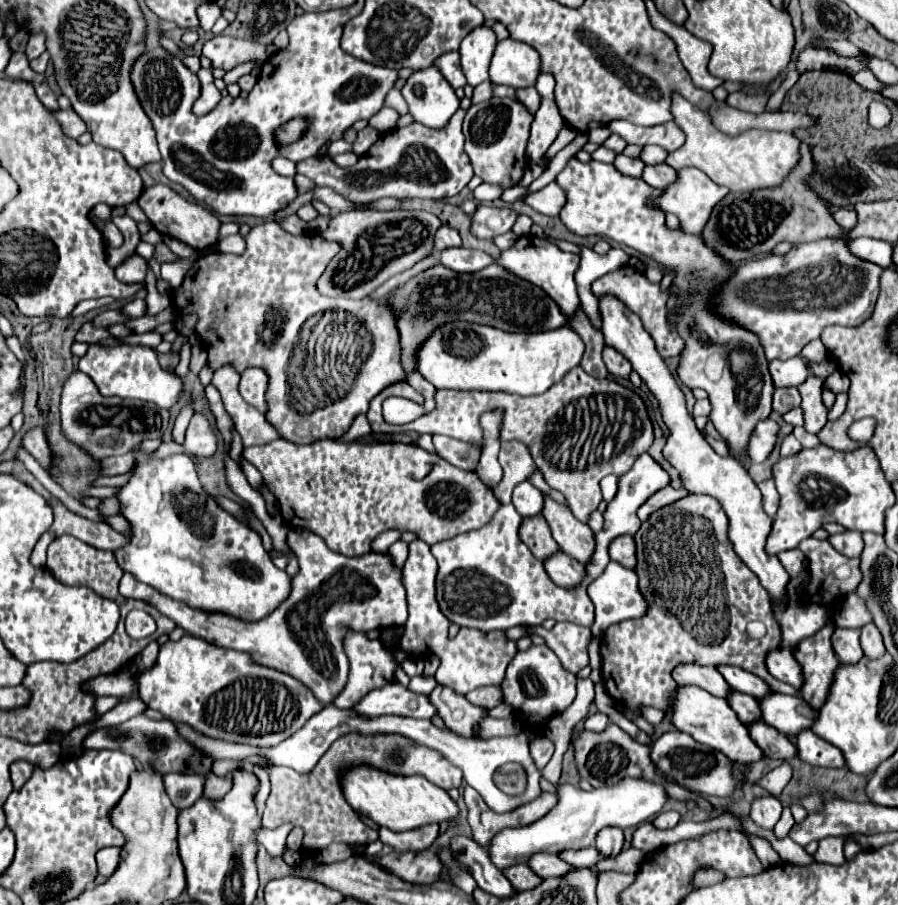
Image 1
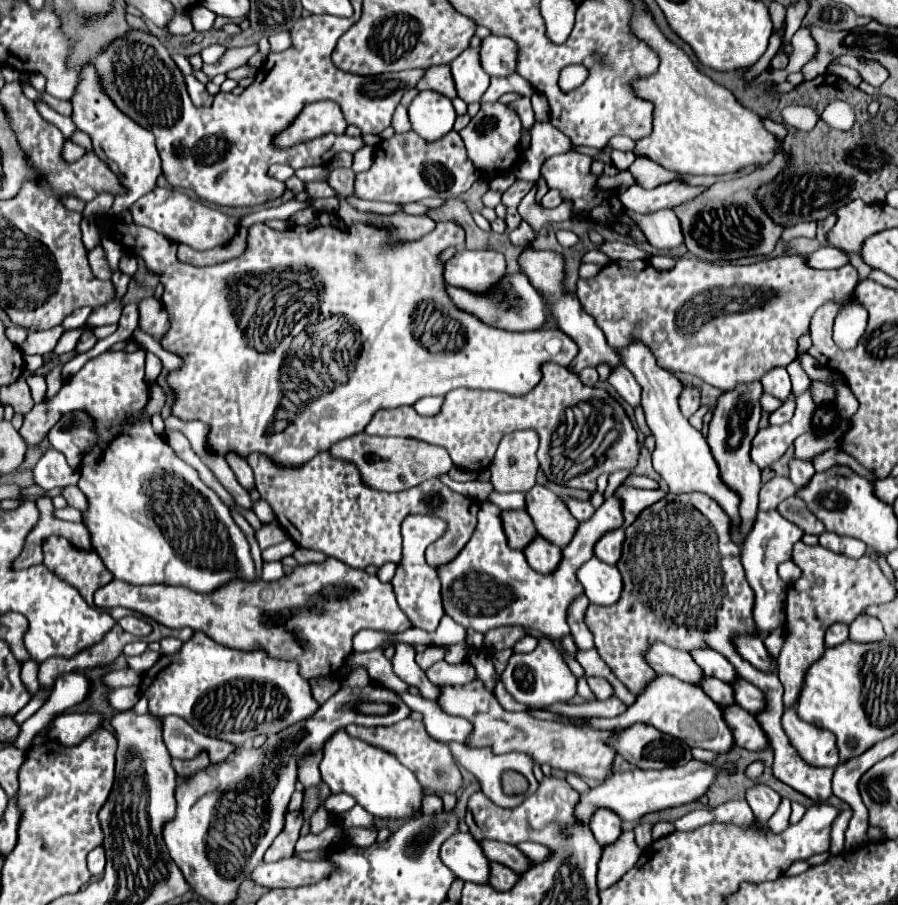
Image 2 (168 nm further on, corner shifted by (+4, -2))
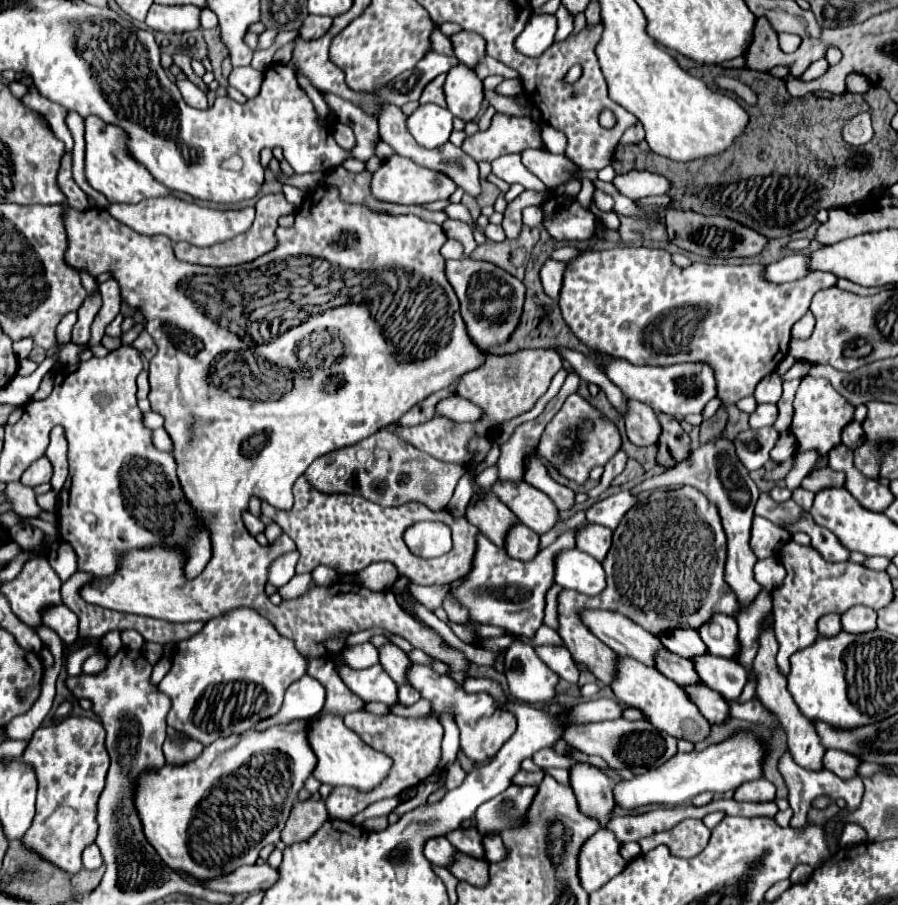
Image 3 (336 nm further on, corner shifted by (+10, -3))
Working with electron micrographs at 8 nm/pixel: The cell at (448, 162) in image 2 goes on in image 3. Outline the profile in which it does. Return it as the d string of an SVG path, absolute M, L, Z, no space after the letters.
M398 154L386 160L372 176L372 194L378 200L394 202L394 204L428 204L434 200L446 200L454 194L454 190L456 190L456 184L444 174L426 170L414 164L410 158L404 158Z

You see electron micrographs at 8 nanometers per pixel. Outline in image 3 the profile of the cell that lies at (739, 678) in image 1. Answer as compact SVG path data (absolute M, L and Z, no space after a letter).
M672 628L666 634L658 634L660 642L674 654L682 658L694 658L694 654L706 654L704 642L692 628Z

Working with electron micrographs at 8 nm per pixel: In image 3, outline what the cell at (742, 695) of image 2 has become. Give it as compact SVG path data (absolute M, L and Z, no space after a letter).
M702 654L692 658L692 662L700 680L712 690L720 692L726 700L736 700L748 682L748 670L730 658Z

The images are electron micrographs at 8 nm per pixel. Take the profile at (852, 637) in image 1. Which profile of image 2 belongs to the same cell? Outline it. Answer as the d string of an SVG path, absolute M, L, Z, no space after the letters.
M838 623L832 625L826 633L826 647L836 647L848 641L848 625L846 623Z

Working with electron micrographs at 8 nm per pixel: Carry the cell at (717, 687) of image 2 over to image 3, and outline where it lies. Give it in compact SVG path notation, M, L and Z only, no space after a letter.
M658 650L654 654L654 662L656 662L656 670L662 672L666 678L674 680L678 686L692 686L698 684L700 678L694 670L694 664L686 658L678 658L676 654L672 654L670 650Z

